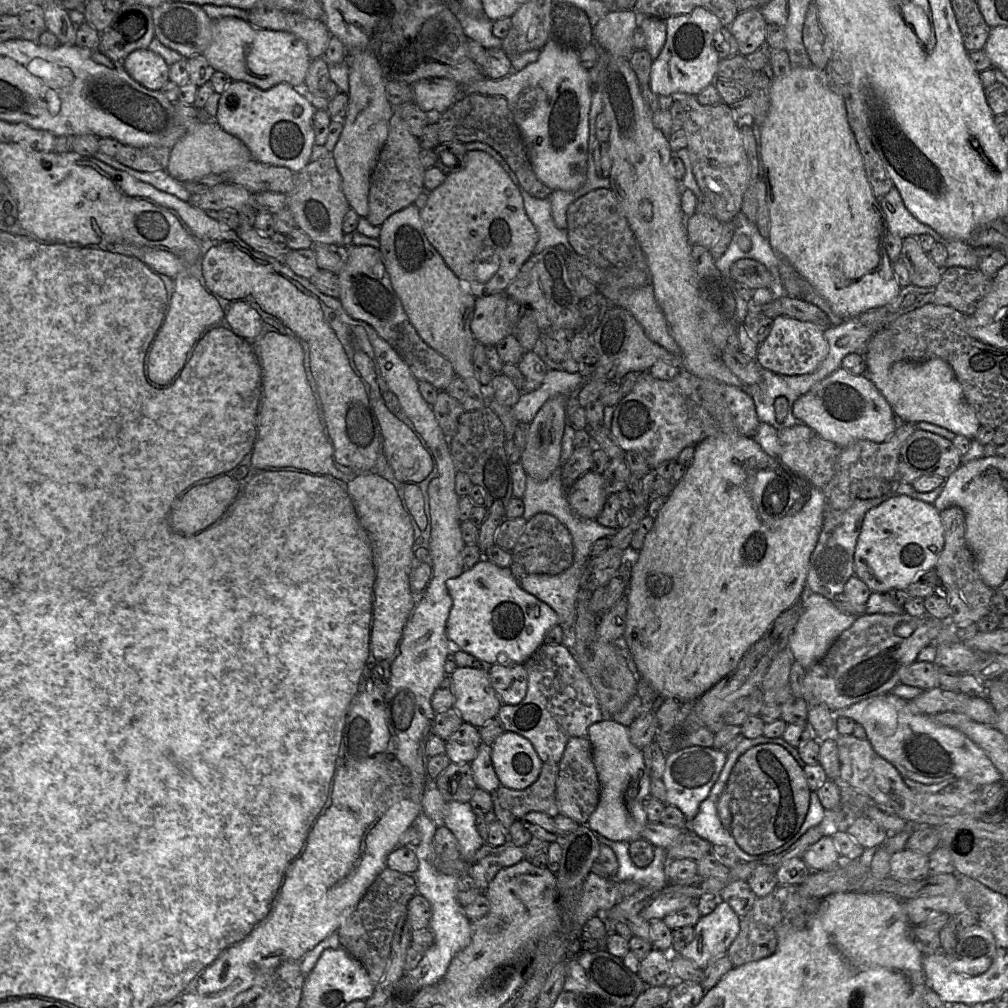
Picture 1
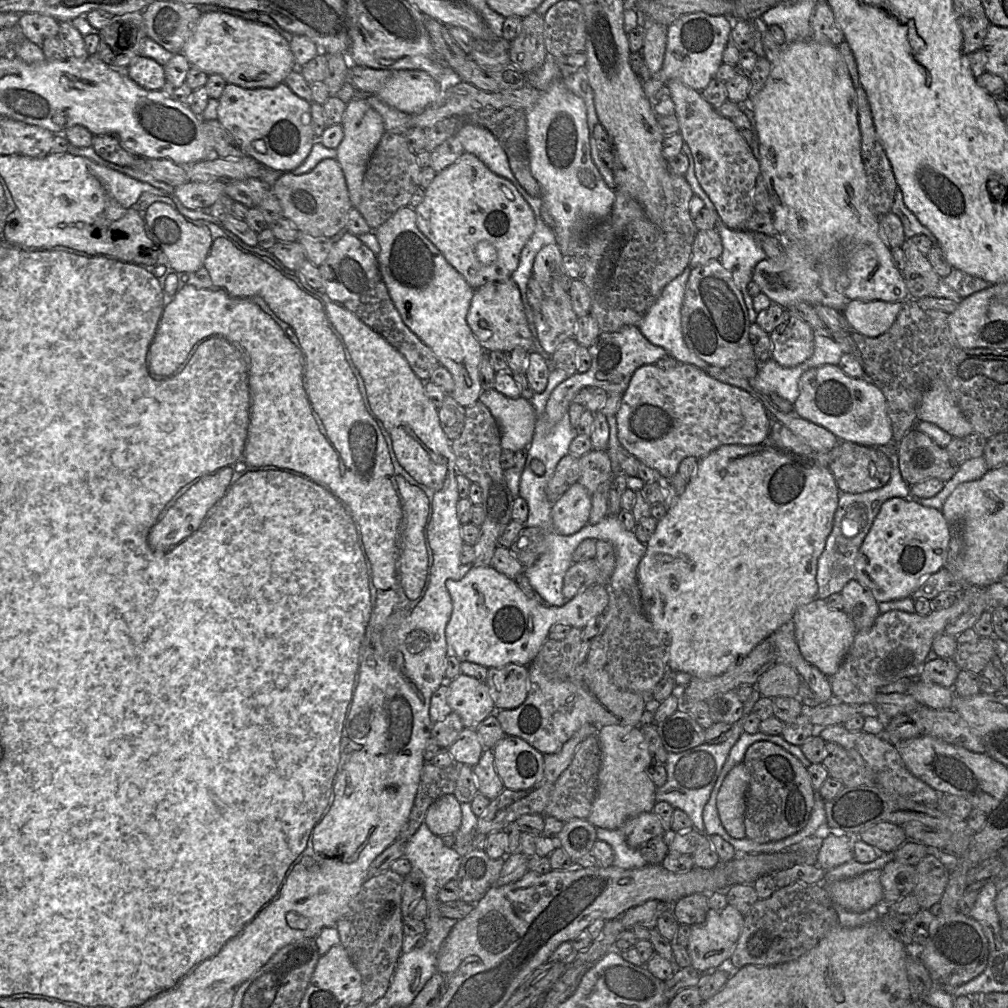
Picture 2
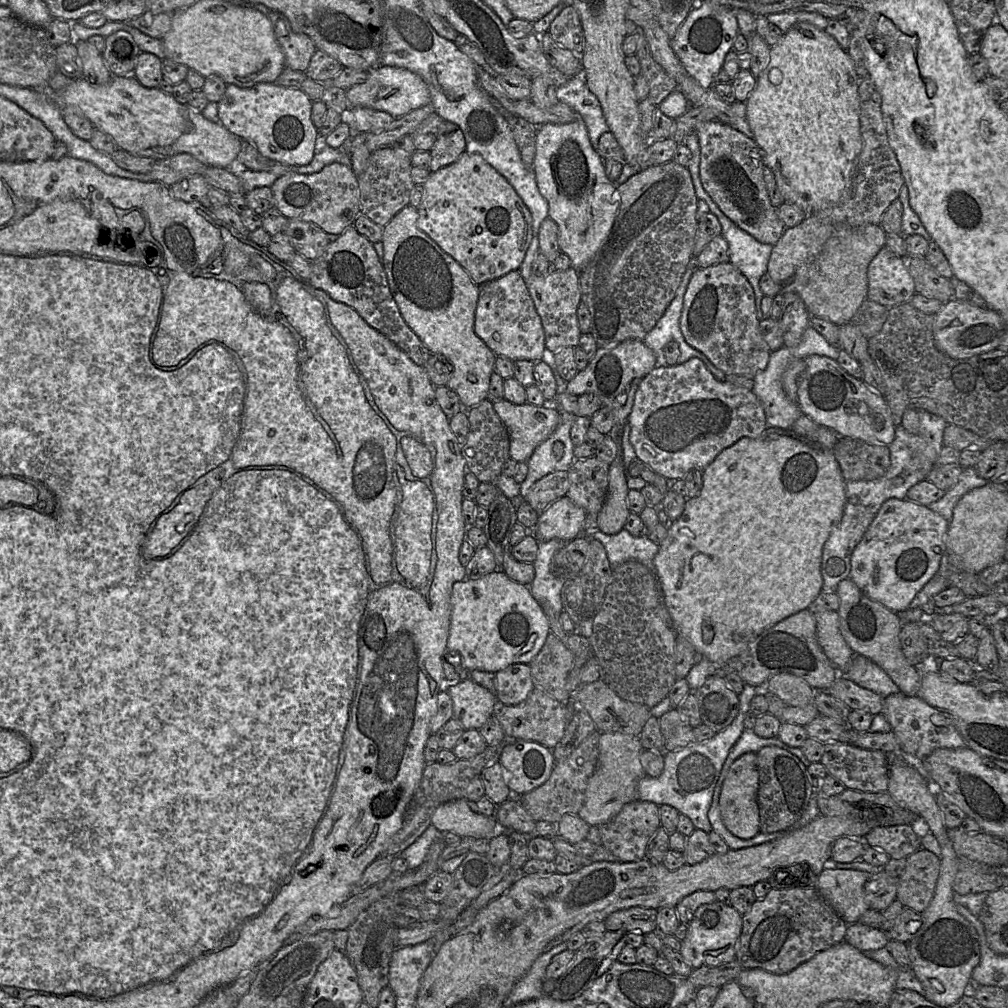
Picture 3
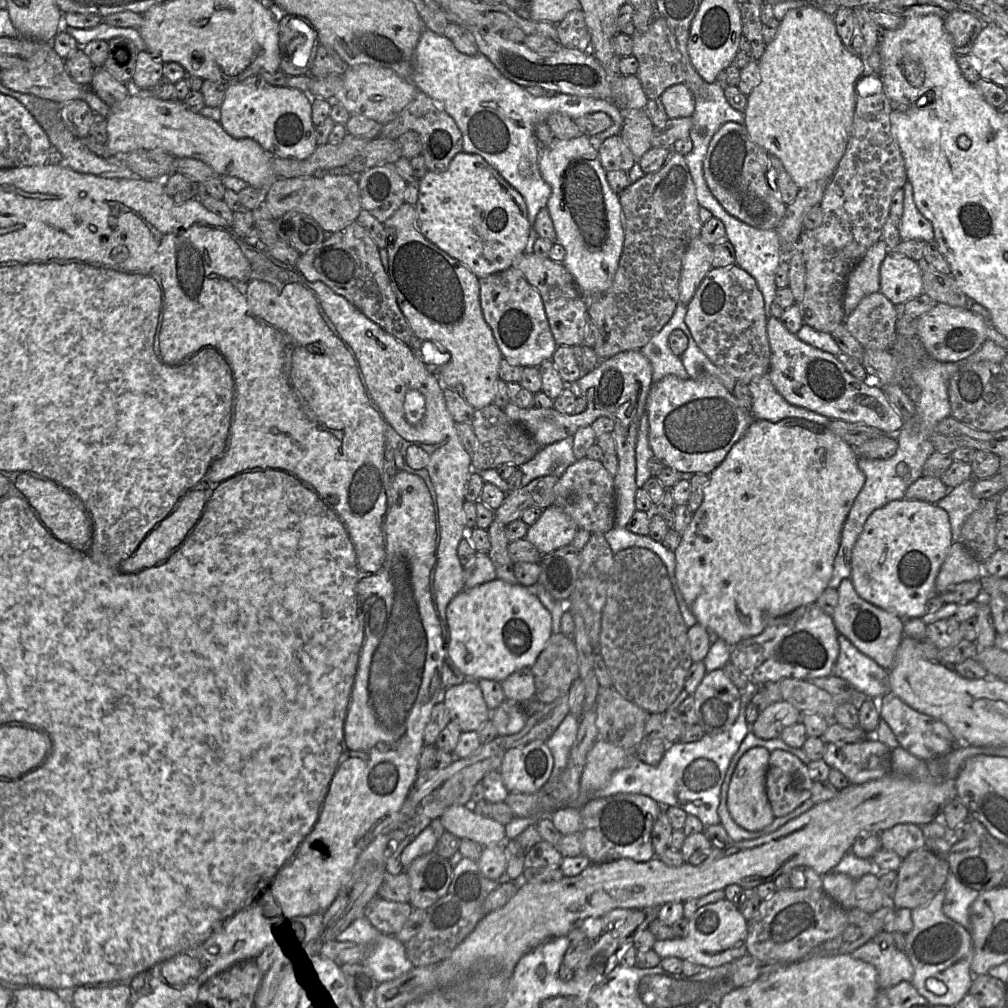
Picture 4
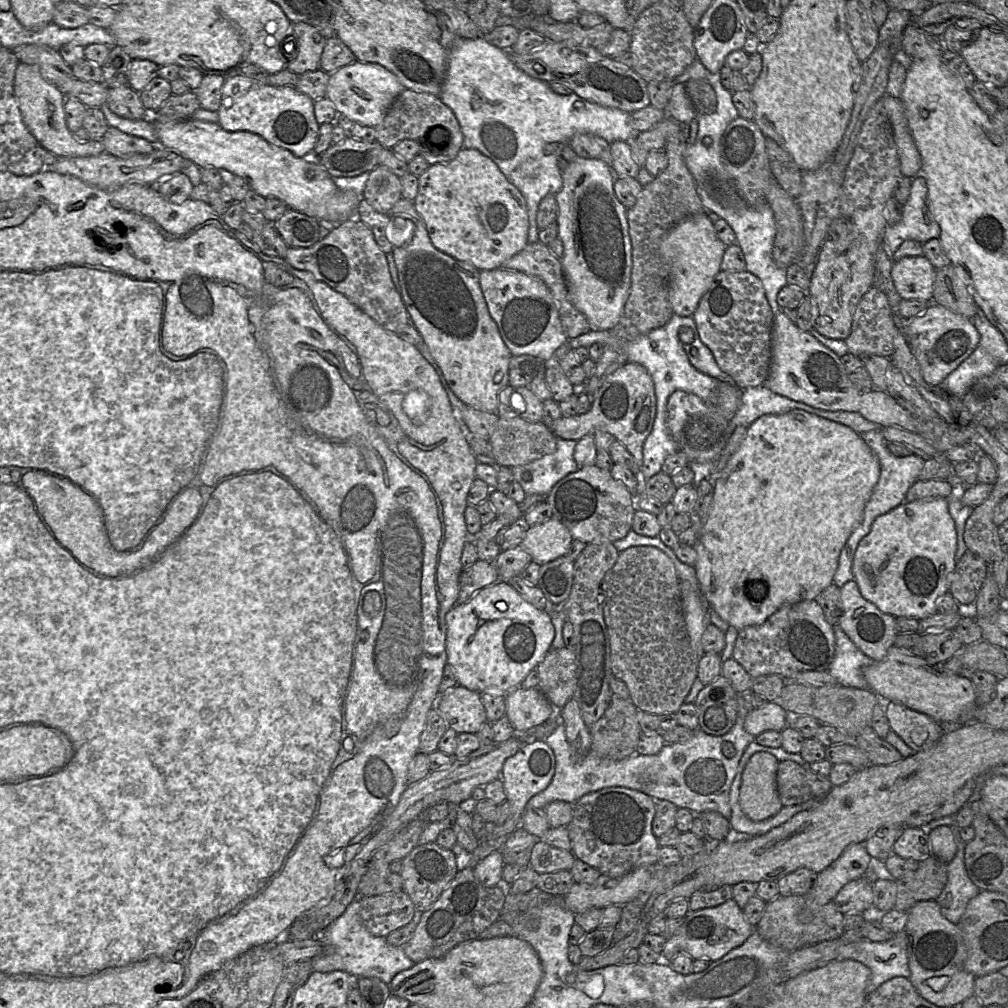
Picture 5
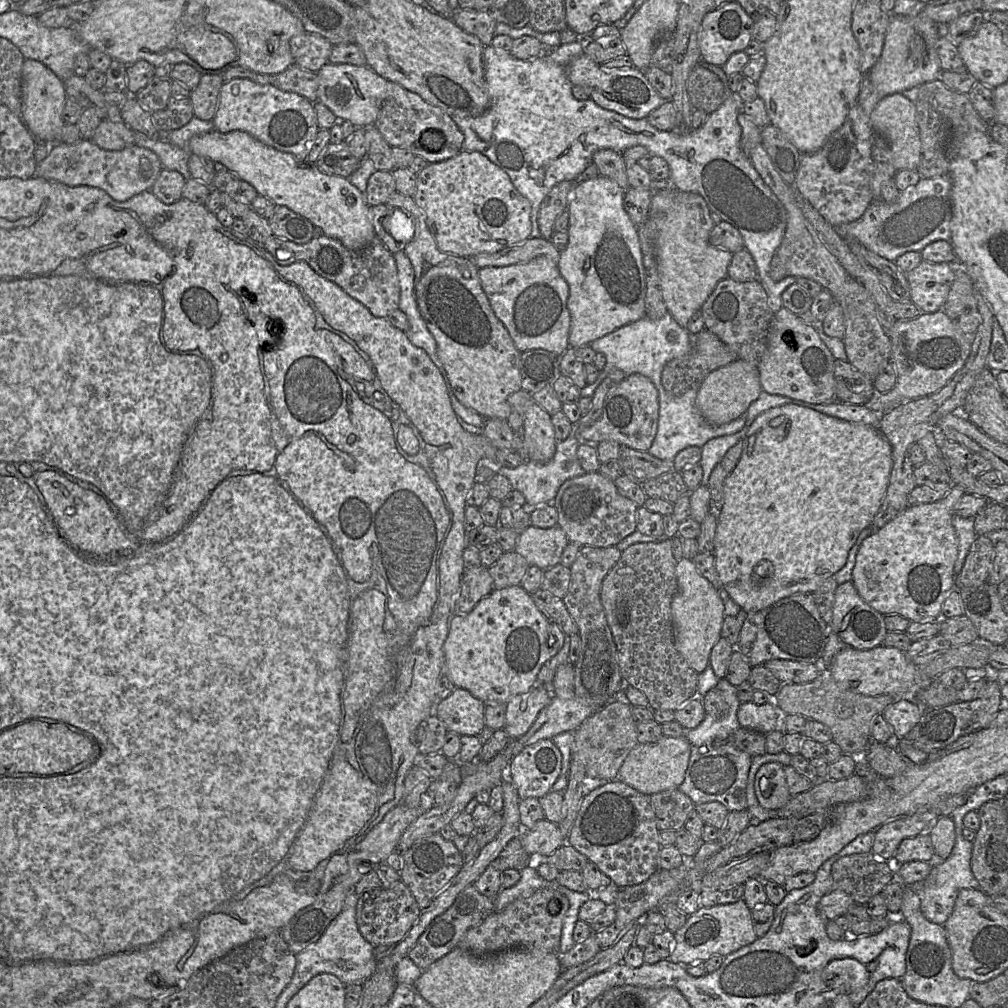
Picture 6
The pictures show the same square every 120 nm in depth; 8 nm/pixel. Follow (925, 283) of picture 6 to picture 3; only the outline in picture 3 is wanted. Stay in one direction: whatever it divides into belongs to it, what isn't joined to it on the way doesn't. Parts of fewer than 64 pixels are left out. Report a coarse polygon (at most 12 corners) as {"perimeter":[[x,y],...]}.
{"perimeter":[[884,246],[867,270],[867,299],[891,308],[915,292],[907,258]]}

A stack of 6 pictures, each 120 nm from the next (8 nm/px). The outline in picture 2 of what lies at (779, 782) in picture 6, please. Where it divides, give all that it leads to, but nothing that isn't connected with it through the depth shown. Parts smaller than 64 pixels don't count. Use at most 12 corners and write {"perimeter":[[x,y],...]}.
{"perimeter":[[741,762],[724,778],[716,798],[722,826],[745,834],[750,774]]}

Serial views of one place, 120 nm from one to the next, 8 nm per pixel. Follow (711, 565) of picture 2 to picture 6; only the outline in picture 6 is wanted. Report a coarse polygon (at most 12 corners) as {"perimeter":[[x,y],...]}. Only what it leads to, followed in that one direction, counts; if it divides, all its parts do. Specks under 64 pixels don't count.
{"perimeter":[[785,404],[724,483],[747,613],[842,569],[885,497],[878,429]]}

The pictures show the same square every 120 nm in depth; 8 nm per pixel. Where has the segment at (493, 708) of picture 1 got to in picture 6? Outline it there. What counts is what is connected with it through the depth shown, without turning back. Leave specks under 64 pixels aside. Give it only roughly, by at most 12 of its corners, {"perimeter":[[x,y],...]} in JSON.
{"perimeter":[[455,688],[436,701],[447,731],[477,736],[485,727],[485,705]]}

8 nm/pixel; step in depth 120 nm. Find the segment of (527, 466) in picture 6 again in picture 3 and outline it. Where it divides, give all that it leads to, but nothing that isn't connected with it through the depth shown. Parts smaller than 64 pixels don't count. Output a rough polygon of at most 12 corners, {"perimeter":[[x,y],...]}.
{"perimeter":[[557,397],[543,406],[561,419],[534,450],[520,484],[522,498],[536,481],[568,471],[575,461],[570,430],[576,416],[560,410]]}

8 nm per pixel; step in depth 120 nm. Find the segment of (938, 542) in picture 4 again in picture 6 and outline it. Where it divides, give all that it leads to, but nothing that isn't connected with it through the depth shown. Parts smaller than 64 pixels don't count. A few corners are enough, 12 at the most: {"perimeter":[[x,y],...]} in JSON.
{"perimeter":[[909,505],[852,571],[882,615],[940,620],[955,588],[955,506]]}

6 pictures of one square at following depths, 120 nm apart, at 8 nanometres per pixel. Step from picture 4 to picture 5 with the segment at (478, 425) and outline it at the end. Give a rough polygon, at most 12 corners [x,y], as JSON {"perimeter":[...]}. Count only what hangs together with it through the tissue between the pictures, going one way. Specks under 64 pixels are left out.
{"perimeter":[[499,417],[488,439],[496,466],[528,464],[556,449],[543,423]]}

